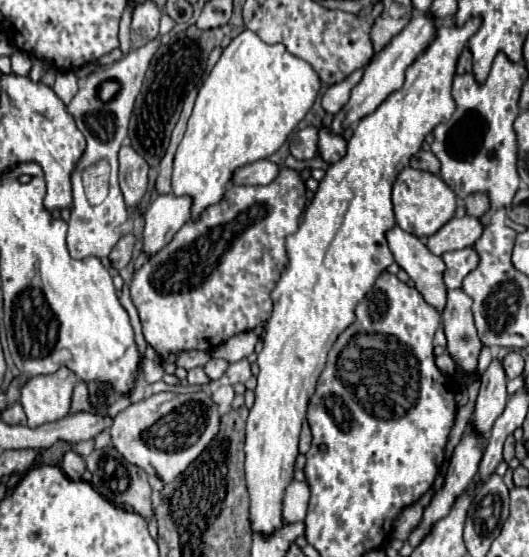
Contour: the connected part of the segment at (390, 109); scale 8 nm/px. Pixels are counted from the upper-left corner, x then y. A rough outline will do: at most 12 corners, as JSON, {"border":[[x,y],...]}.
{"border":[[482,17],[360,119],[278,279],[246,421],[252,531],[284,527],[308,401],[394,263],[392,185],[454,113]]}

